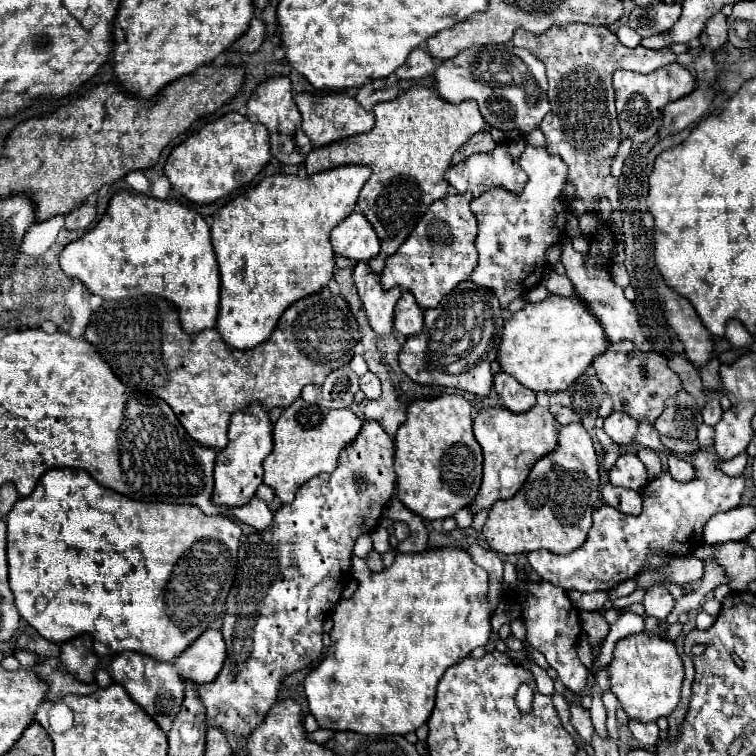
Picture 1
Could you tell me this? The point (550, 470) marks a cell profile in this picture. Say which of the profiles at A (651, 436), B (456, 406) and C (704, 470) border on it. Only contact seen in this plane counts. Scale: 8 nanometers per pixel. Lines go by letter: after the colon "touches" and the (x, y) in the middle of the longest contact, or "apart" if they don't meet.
A: apart
B: apart
C: touches (577, 547)

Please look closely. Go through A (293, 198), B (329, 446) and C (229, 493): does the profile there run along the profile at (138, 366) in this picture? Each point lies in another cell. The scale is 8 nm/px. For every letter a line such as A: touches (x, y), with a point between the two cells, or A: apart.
A: touches (273, 329)
B: touches (293, 402)
C: touches (240, 410)

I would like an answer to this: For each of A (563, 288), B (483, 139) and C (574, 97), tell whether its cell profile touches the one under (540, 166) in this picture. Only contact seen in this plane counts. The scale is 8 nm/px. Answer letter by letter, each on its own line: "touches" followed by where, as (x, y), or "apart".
A: touches (544, 275)
B: apart
C: touches (561, 159)

